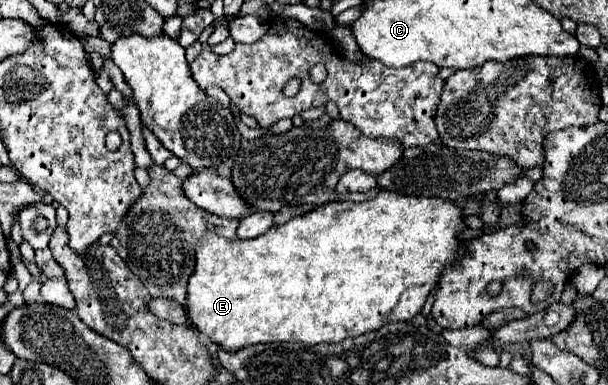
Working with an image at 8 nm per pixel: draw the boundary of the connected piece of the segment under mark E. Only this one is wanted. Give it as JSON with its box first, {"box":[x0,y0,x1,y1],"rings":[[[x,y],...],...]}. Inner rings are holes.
{"box":[186,189,464,351],"rings":[[[384,189],[370,201],[352,203],[352,201],[332,201],[324,203],[310,213],[304,213],[300,217],[294,217],[286,225],[274,225],[268,233],[256,237],[256,239],[224,239],[216,233],[204,235],[196,243],[196,267],[188,281],[188,295],[186,295],[186,317],[190,325],[204,337],[208,337],[212,343],[220,345],[224,351],[240,351],[250,345],[258,343],[286,343],[296,341],[304,345],[318,345],[318,343],[340,343],[348,337],[358,337],[362,333],[368,333],[372,329],[380,329],[382,325],[394,323],[394,321],[408,321],[416,313],[420,313],[424,299],[430,295],[430,291],[436,287],[440,271],[456,263],[458,257],[464,253],[464,245],[456,239],[460,231],[464,229],[464,213],[460,207],[456,207],[452,201],[440,201],[440,199],[424,199],[424,197],[412,197],[412,195],[396,195],[386,193]]]}

